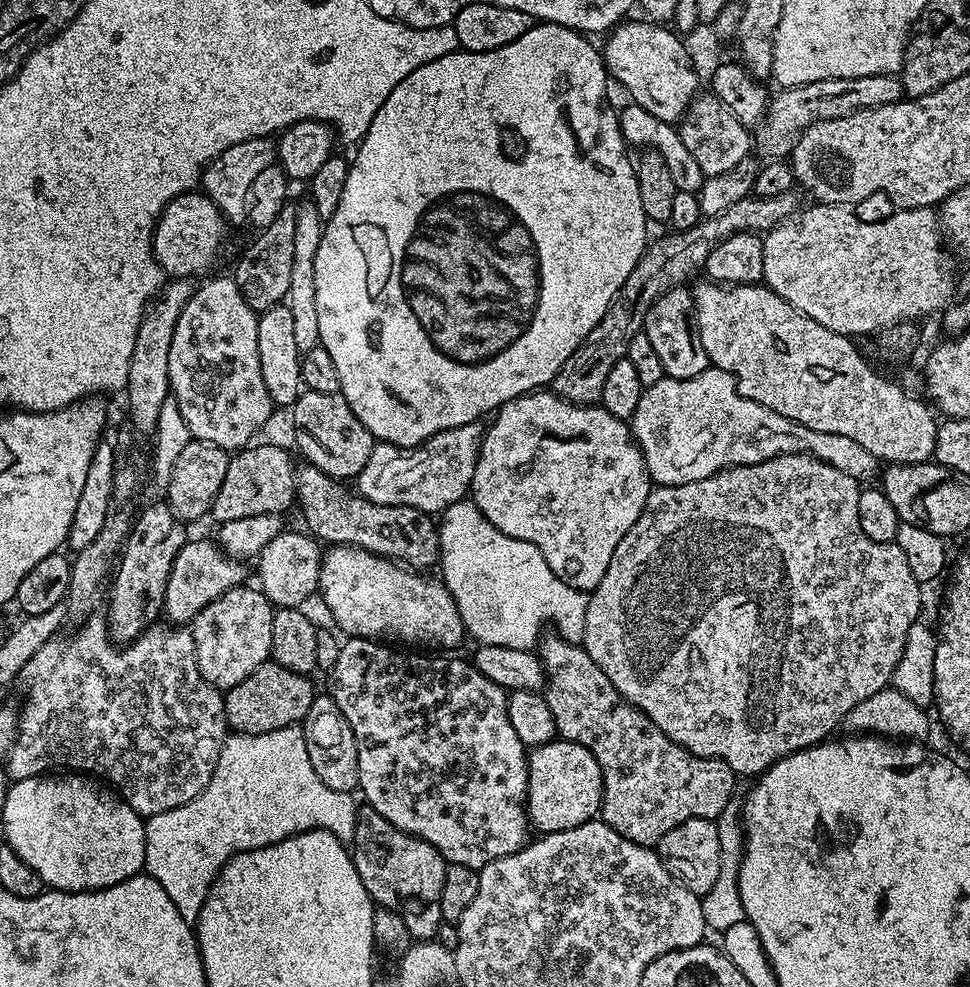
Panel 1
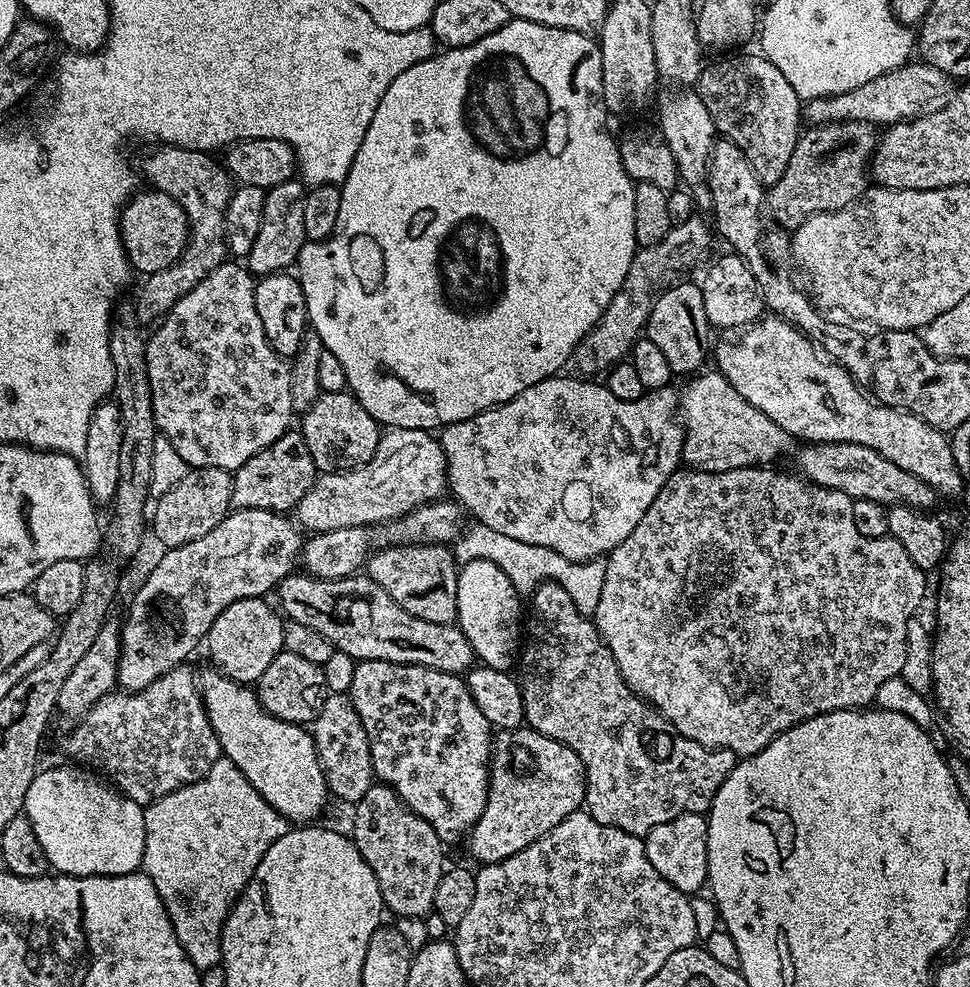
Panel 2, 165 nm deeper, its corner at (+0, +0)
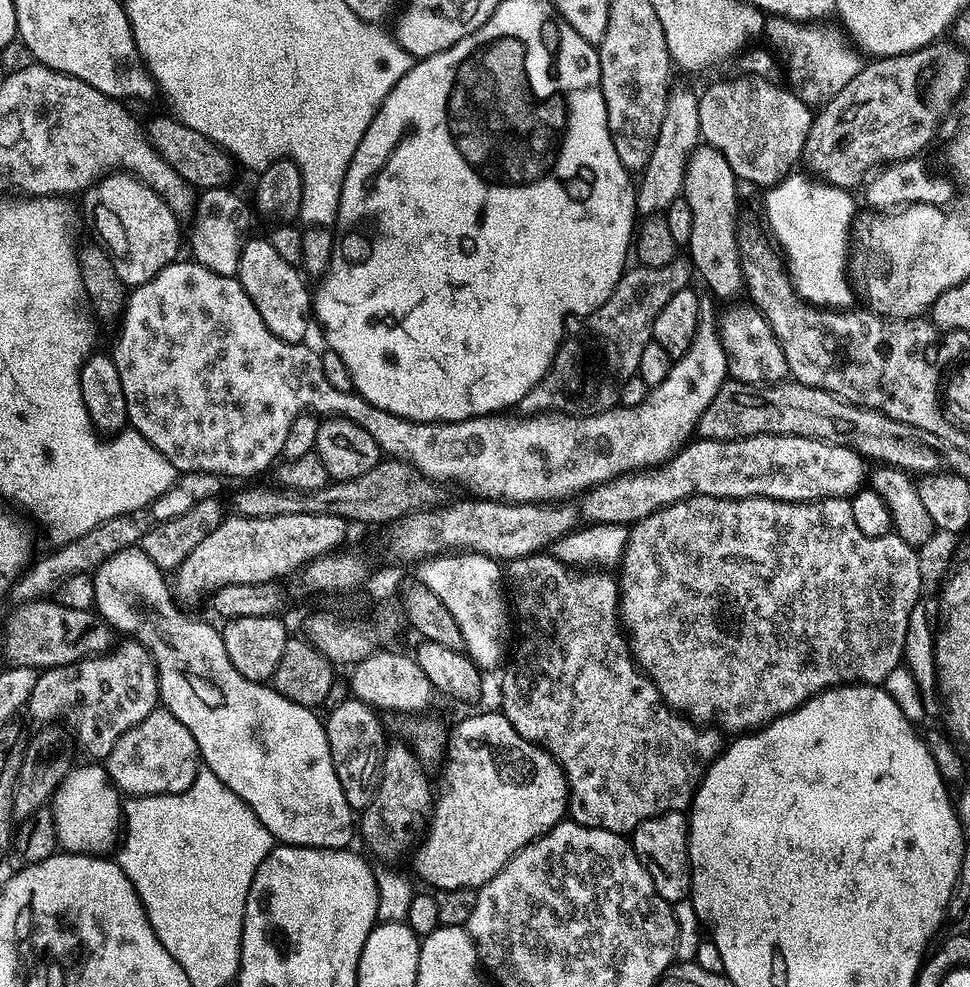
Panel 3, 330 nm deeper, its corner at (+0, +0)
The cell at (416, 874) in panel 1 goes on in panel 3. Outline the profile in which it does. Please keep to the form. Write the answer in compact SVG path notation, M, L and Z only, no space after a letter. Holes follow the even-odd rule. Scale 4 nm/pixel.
M396 744L389 745L384 749L384 766L380 770L380 785L370 802L370 806L363 809L358 816L358 832L364 835L364 840L368 843L368 848L377 856L380 862L392 862L399 856L404 856L412 847L421 843L426 829L430 824L430 809L434 804L434 795L428 789L428 778L424 774L424 767L421 761L407 747Z

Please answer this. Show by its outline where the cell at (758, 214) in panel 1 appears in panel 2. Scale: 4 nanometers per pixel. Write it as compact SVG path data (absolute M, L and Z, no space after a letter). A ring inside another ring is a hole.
M834 121L809 127L794 146L794 154L790 154L786 174L782 174L782 178L778 178L778 182L767 189L767 215L772 215L781 224L781 229L794 230L814 214L837 212L848 204L853 204L869 187L870 165L872 155L876 153L877 143L877 129L865 121Z

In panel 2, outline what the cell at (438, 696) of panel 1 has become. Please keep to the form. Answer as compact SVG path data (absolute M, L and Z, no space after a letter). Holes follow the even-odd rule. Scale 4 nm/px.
M361 660L356 665L354 682L350 682L350 690L347 695L352 697L354 710L358 710L358 718L362 718L362 726L366 730L366 738L370 742L370 758L372 759L375 779L392 788L398 794L398 798L402 798L406 807L414 810L414 814L418 814L423 820L430 822L430 826L434 826L441 844L451 846L455 840L463 841L466 834L471 832L473 826L478 822L478 818L488 801L488 769L494 739L494 729L491 724L486 722L482 710L478 710L478 706L470 698L467 683L459 675L451 672L439 672L433 668L417 664L399 664L385 660Z

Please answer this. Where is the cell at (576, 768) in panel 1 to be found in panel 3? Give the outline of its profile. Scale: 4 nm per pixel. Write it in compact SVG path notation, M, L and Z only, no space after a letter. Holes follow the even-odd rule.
M503 711L480 712L477 716L468 716L461 722L456 730L454 740L450 742L450 756L452 752L452 761L448 764L448 789L444 792L444 797L437 799L434 804L434 811L430 816L430 827L426 832L426 841L421 845L420 858L418 860L418 872L424 878L425 882L433 889L441 888L470 888L478 890L490 878L494 878L508 864L508 861L520 851L521 848L531 844L532 841L539 839L545 832L565 819L566 813L570 808L570 787L568 777L559 761L547 752L539 744L530 742L514 730L514 726L504 717Z

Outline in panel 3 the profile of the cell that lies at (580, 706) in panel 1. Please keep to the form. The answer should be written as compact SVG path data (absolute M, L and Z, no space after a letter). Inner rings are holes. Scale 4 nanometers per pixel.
M551 554L519 556L507 565L507 579L512 579L510 600L524 637L512 665L503 669L502 711L522 738L539 744L559 761L568 777L571 819L588 828L631 834L651 816L684 812L726 740L716 730L699 732L695 723L669 708L638 667L618 615L617 581L608 574L575 576L572 572Z

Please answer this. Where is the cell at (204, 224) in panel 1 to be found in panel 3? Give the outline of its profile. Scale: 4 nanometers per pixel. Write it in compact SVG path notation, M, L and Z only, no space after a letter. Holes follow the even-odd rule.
M108 174L96 181L87 196L88 204L92 207L92 220L96 223L96 232L100 235L99 243L111 256L112 263L118 270L118 278L122 278L124 284L129 286L145 284L155 278L167 264L177 259L181 221L172 213L170 206L166 206L160 195L150 190L150 186L146 186L131 174Z

